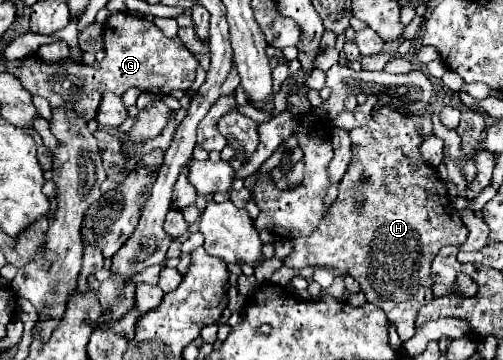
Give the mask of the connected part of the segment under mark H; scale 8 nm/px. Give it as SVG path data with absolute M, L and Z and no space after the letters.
M374 107L372 121L366 127L356 127L350 131L354 157L340 181L340 193L336 201L312 235L292 239L294 249L284 259L284 265L290 269L314 265L334 269L340 277L350 275L354 281L358 281L366 301L384 309L388 319L396 323L402 341L408 341L414 335L418 309L434 299L430 265L436 253L446 245L462 245L468 237L468 229L460 219L460 211L448 197L446 183L420 155L420 145L426 135L432 135L432 117L428 113L402 115L390 107Z

